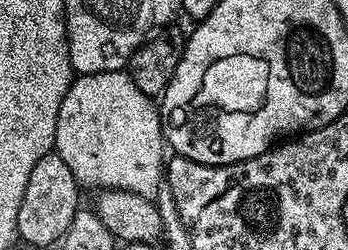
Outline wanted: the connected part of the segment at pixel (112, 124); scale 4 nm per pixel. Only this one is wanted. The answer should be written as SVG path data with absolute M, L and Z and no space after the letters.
M126 70L80 74L60 104L54 150L83 187L123 190L150 198L164 182L163 121L155 99L140 92Z

